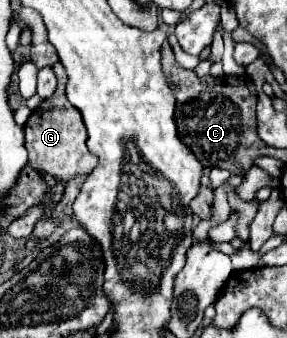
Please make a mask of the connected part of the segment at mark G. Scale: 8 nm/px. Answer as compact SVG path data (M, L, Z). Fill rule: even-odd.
M61 63L53 65L53 71L57 75L57 91L51 99L45 99L39 109L31 113L31 117L25 123L25 147L29 151L29 163L37 171L45 171L53 175L55 179L63 179L65 183L75 175L91 173L97 165L97 157L87 149L87 129L83 123L83 117L65 97L65 83L67 75Z

